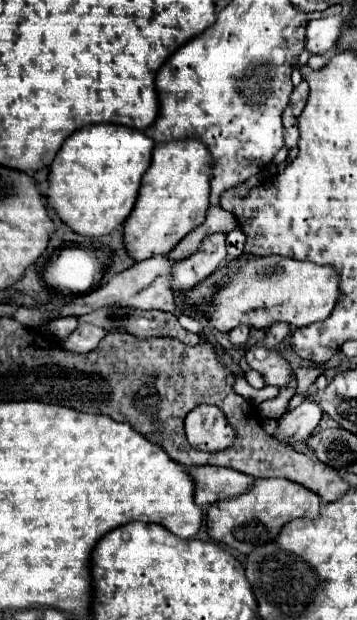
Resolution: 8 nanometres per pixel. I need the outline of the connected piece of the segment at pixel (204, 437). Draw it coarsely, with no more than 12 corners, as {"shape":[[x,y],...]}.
{"shape":[[214,405],[186,417],[186,437],[198,451],[222,451],[234,429]]}

